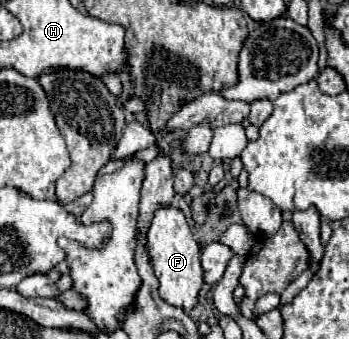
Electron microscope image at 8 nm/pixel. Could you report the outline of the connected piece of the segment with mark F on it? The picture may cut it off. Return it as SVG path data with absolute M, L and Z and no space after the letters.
M163 207L155 213L153 223L147 233L147 249L155 277L159 279L159 297L183 311L191 311L197 305L199 291L203 287L203 269L199 261L199 245L193 239L191 227L187 225L183 213L175 207Z

